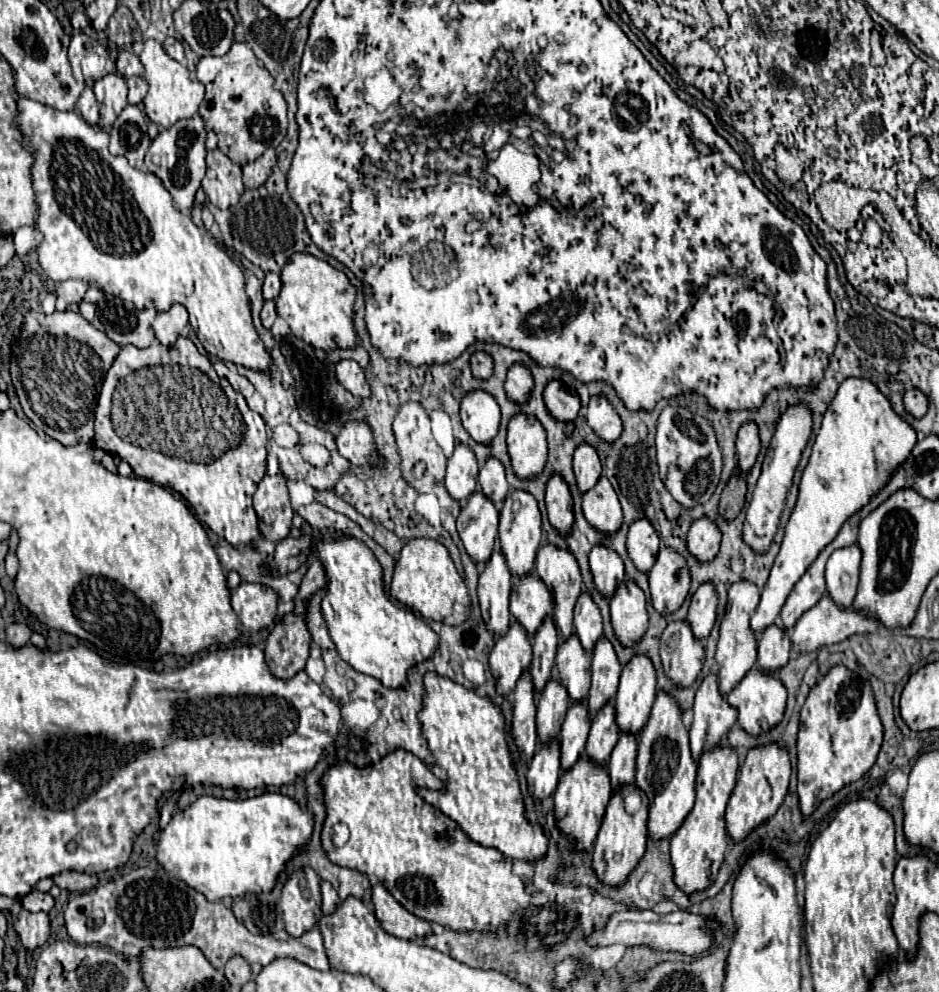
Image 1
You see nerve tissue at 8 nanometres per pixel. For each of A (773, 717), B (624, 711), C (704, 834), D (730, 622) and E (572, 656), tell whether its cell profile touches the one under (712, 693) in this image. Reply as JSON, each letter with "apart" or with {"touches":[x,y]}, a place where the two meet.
{"A":{"touches":[733,707]},"B":"apart","C":{"touches":[708,749]},"D":{"touches":[718,684]},"E":"apart"}

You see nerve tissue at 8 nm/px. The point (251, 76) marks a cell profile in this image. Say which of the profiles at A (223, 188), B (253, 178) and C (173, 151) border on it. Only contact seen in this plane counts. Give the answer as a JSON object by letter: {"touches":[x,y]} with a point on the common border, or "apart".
{"A":{"touches":[228,157]},"B":{"touches":[259,156]},"C":{"touches":[203,119]}}

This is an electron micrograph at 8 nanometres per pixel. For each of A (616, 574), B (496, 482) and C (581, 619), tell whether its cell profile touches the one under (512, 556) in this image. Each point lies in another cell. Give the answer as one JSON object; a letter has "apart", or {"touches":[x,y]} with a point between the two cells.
{"A":"apart","B":{"touches":[504,499]},"C":"apart"}

